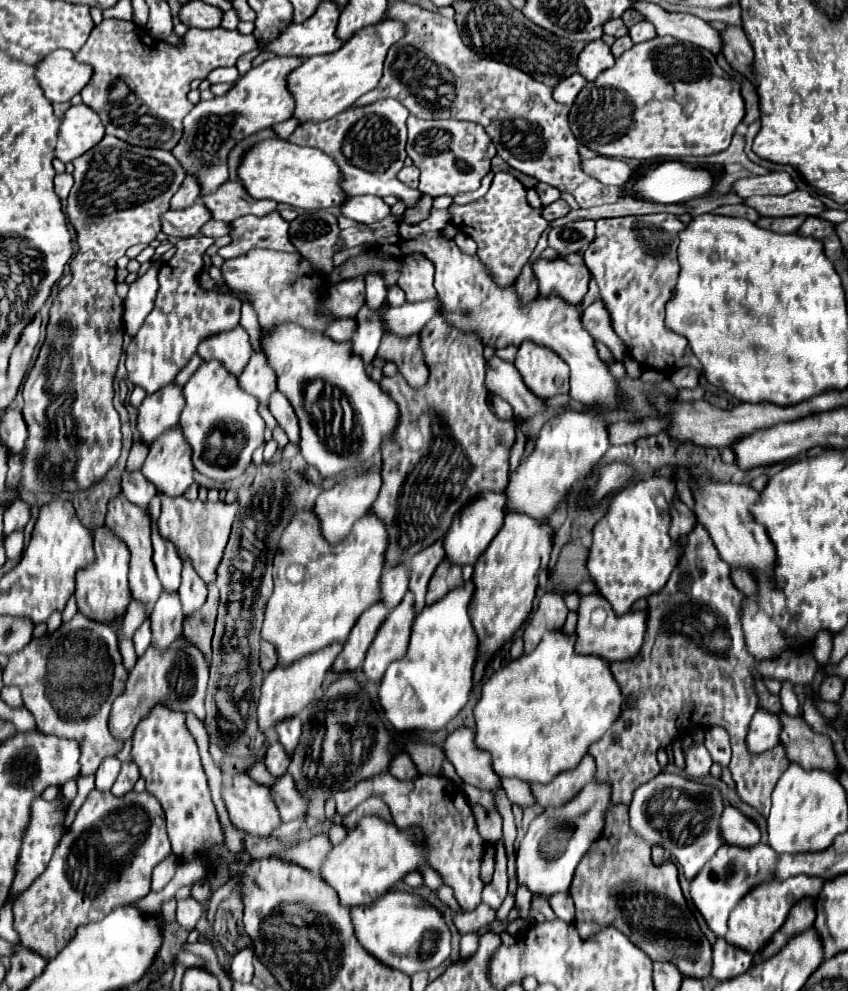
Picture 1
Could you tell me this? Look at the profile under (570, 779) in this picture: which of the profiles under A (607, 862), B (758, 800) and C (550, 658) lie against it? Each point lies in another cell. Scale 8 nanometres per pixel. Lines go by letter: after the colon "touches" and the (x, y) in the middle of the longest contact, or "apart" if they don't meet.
A: apart
B: touches (594, 764)
C: touches (559, 774)

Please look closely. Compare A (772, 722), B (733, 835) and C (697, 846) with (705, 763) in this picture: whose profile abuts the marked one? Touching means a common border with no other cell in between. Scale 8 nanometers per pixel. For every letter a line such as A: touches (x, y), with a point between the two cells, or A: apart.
A: apart
B: apart
C: touches (692, 778)

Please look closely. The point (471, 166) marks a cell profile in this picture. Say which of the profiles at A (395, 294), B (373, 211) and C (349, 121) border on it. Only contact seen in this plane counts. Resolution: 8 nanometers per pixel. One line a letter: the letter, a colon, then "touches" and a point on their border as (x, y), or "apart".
A: apart
B: apart
C: touches (407, 135)

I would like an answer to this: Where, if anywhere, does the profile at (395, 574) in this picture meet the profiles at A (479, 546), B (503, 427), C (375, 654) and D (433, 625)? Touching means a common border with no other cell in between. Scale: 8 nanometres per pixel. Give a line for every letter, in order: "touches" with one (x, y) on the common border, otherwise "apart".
A: apart
B: touches (397, 563)
C: touches (400, 601)
D: apart

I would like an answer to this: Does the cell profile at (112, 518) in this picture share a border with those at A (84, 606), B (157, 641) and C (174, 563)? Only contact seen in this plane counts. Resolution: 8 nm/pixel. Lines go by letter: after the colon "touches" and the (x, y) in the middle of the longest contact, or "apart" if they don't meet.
A: touches (129, 556)
B: touches (154, 605)
C: touches (152, 559)

